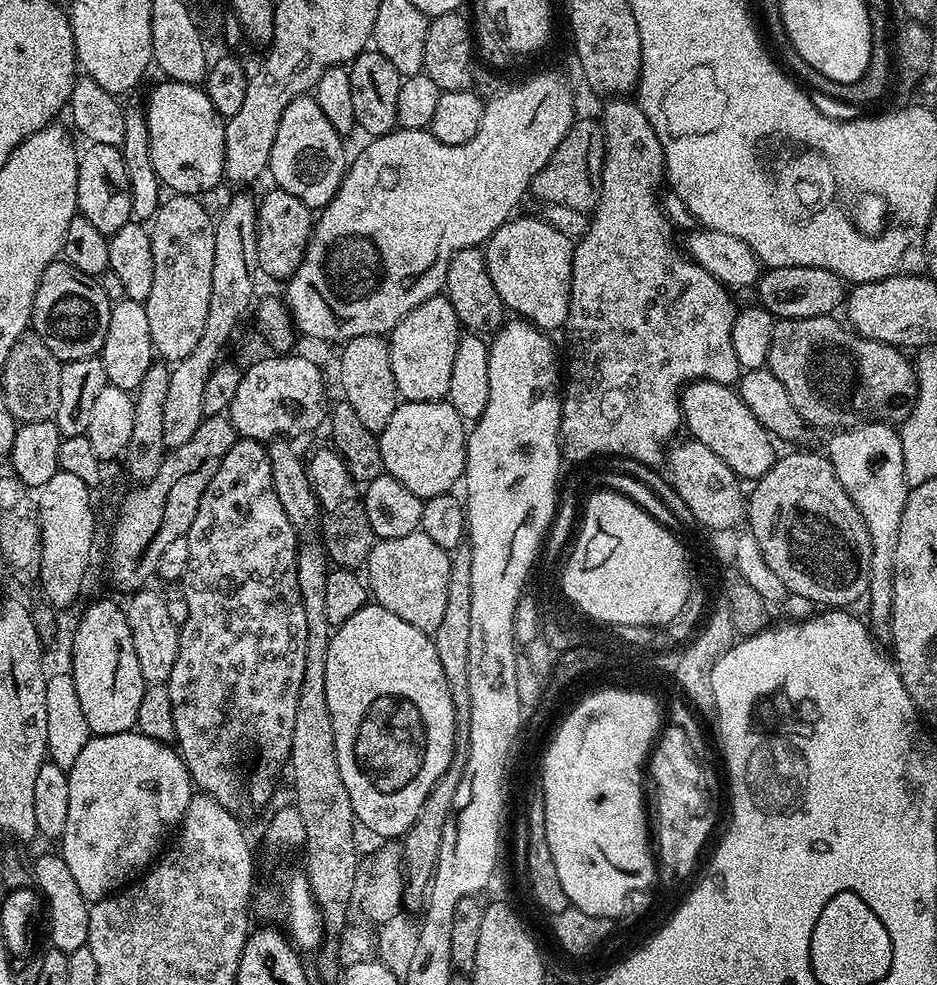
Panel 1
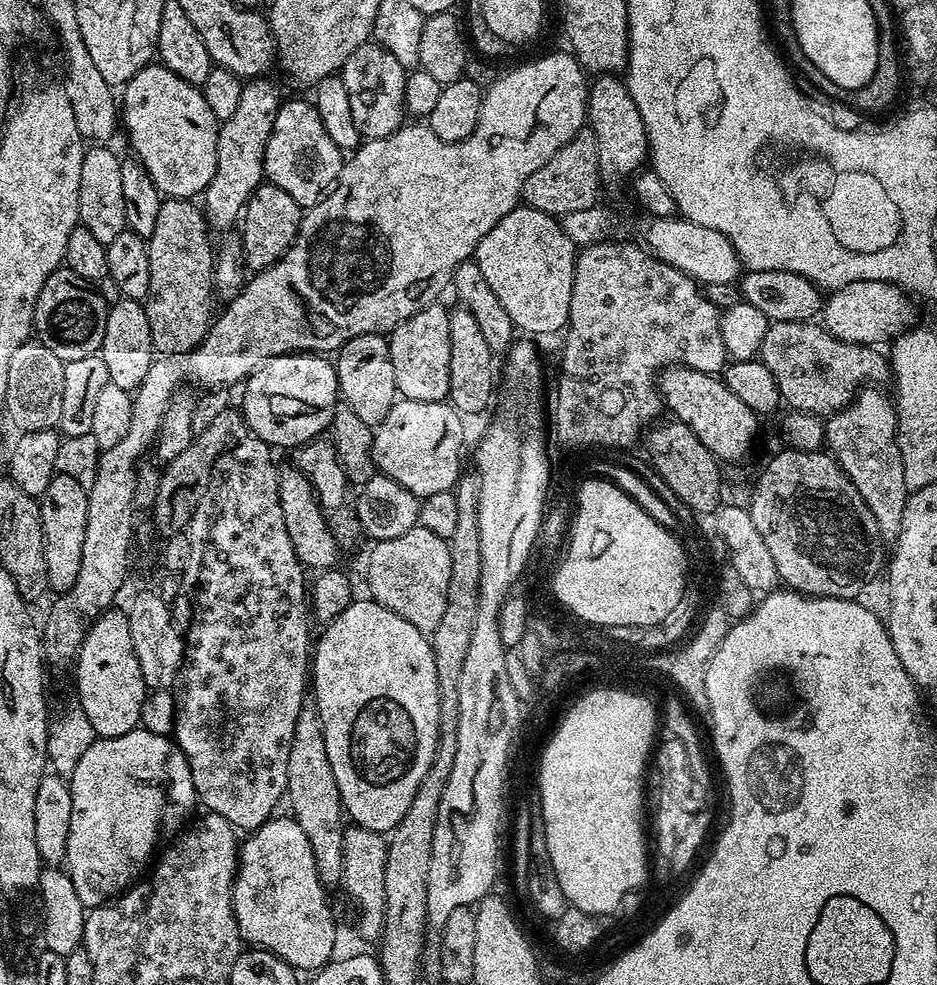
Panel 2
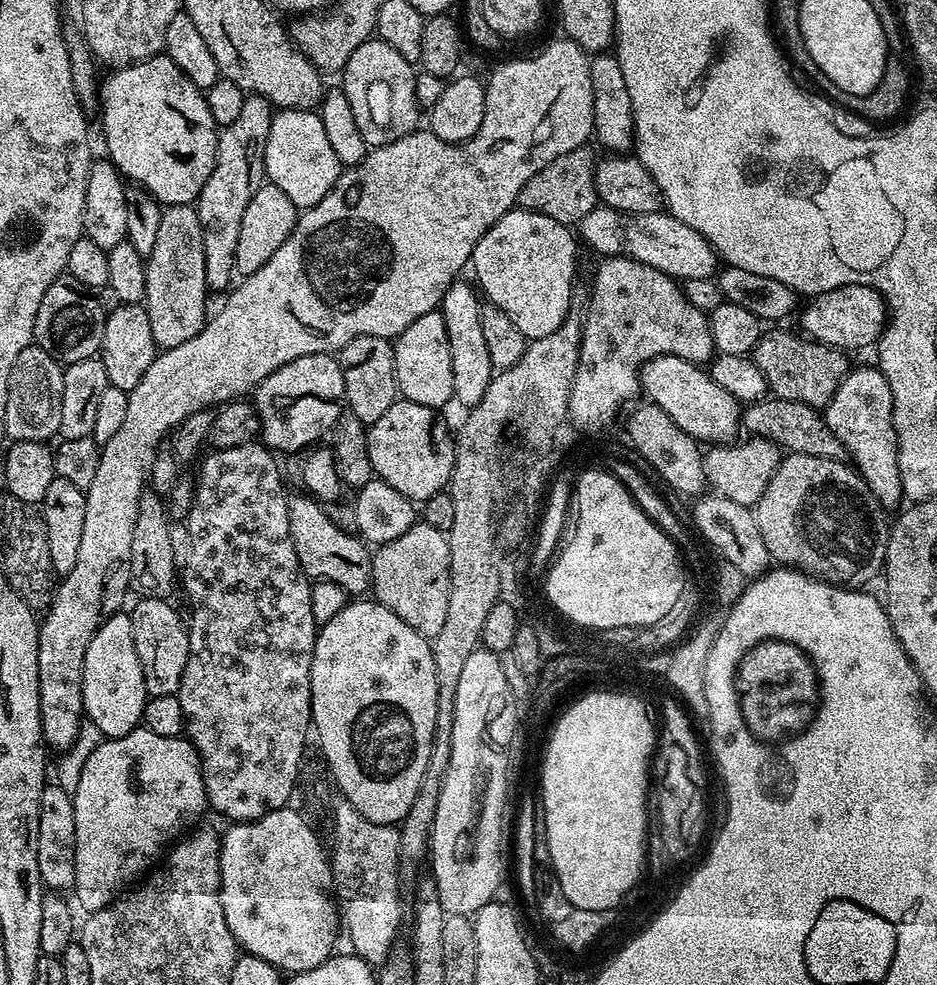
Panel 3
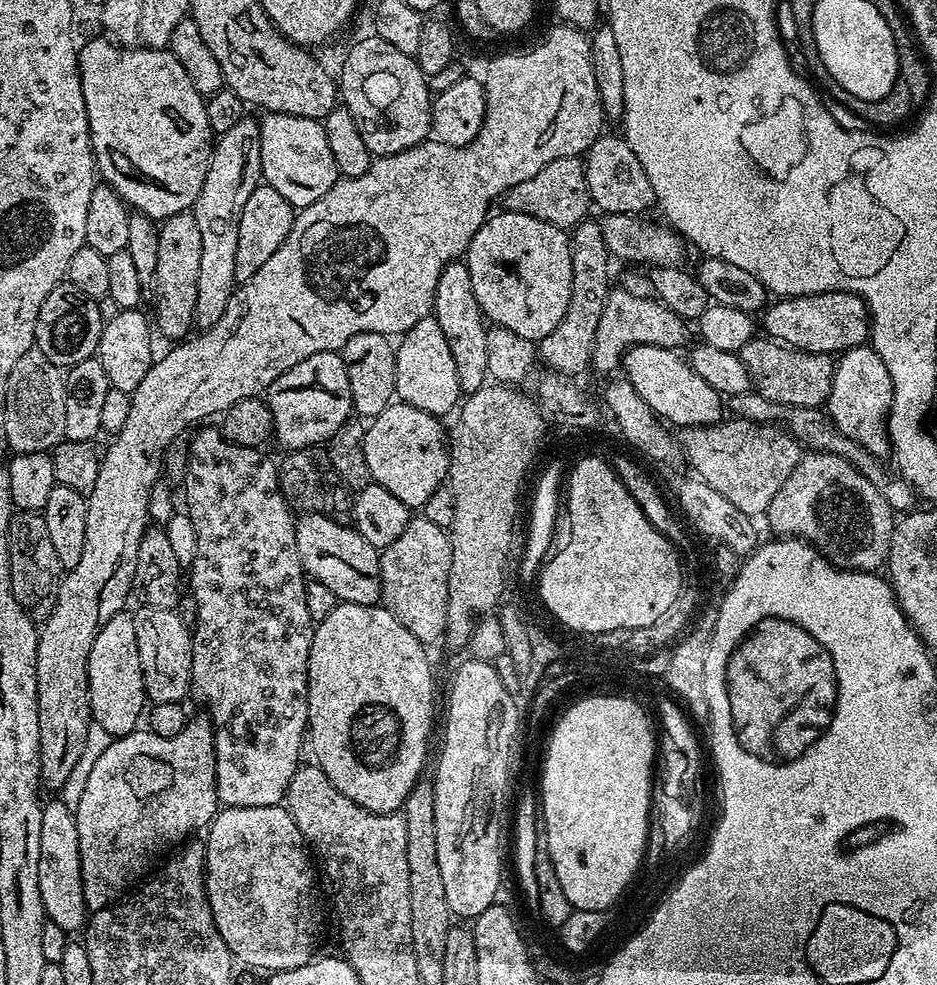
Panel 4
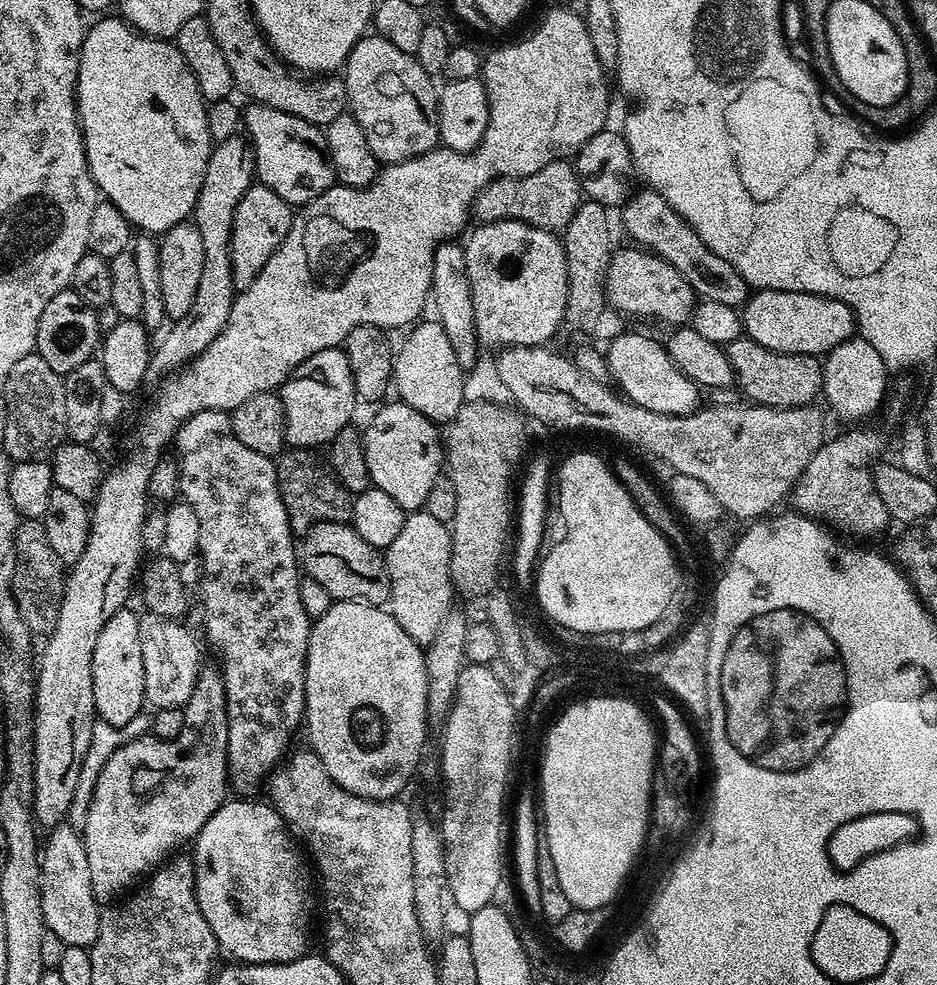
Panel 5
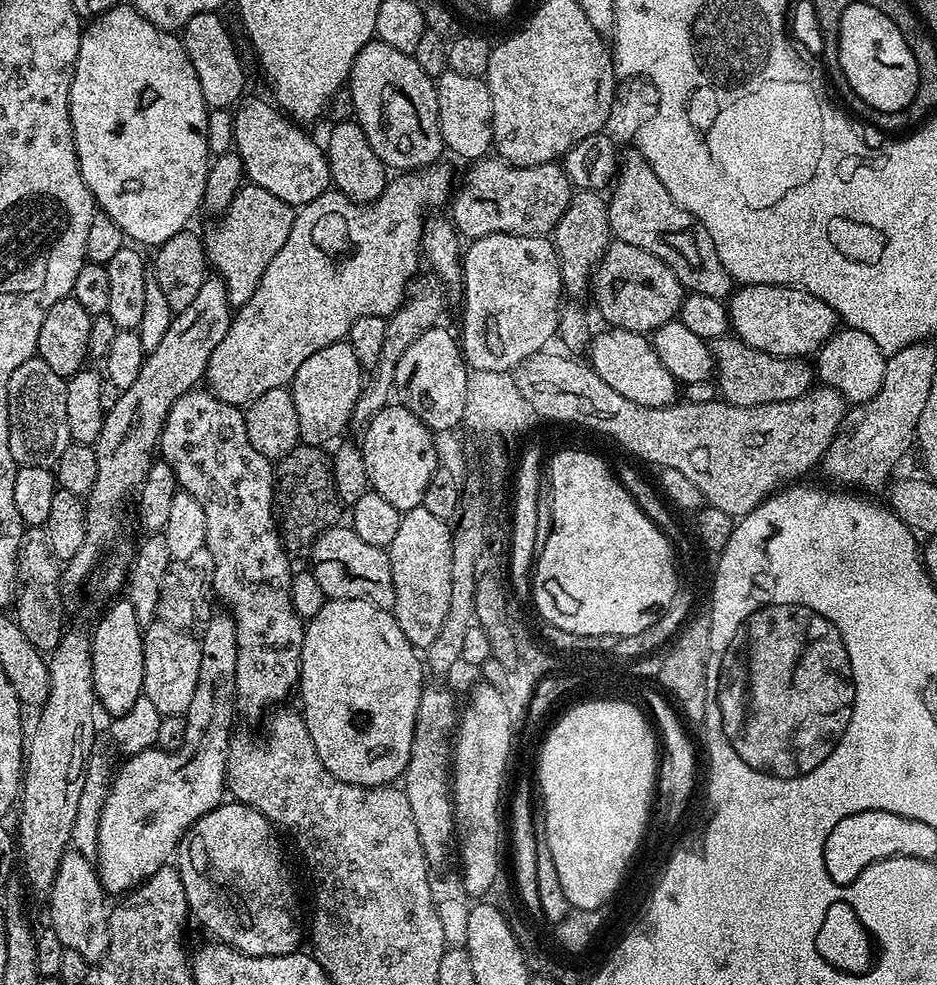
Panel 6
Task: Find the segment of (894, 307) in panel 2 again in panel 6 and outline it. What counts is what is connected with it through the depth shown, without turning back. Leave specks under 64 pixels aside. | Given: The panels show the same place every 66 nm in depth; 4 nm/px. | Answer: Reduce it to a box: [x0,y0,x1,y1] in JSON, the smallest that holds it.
[727,284,838,358]

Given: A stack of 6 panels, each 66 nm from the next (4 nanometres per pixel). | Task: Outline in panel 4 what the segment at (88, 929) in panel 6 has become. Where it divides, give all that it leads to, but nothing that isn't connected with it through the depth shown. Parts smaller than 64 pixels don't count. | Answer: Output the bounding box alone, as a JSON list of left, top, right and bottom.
[38,800,88,932]

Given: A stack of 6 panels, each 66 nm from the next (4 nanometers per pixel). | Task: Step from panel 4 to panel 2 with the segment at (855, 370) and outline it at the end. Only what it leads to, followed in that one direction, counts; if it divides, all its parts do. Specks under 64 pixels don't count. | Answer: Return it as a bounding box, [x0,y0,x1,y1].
[823,386,909,542]

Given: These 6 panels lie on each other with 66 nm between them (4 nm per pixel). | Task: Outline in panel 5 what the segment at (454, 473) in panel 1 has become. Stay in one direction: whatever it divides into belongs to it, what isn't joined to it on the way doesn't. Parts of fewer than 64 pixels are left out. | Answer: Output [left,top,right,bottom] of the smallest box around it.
[362,402,446,513]

